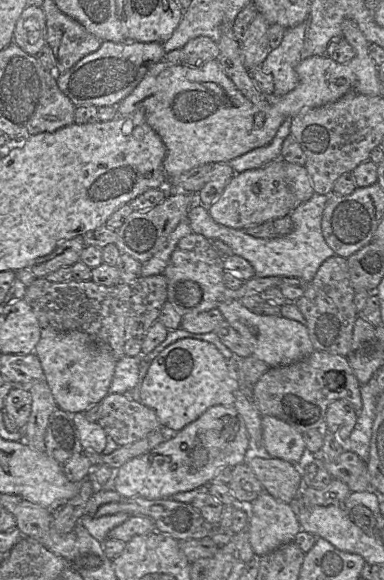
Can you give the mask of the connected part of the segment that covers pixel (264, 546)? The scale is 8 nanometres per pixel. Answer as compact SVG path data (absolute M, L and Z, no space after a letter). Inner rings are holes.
M263 491L250 505L249 540L257 556L264 556L282 545L294 542L301 525L290 504Z

